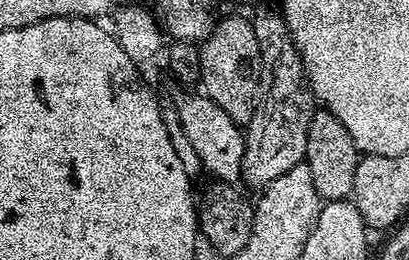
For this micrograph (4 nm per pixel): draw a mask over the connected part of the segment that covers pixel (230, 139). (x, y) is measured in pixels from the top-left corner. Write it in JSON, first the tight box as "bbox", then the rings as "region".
{"bbox":[172,90,248,185],"region":[[[182,90],[172,105],[183,124],[184,135],[192,142],[192,149],[200,156],[200,162],[207,173],[214,175],[215,181],[237,185],[244,176],[244,165],[248,159],[246,140],[242,137],[243,129],[235,124],[216,102],[212,102],[201,91]]]}

